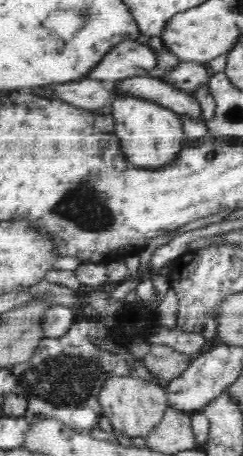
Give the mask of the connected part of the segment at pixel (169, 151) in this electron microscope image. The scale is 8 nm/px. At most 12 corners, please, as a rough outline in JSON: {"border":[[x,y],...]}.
{"border":[[114,95],[127,162],[160,170],[186,143],[180,114]]}

